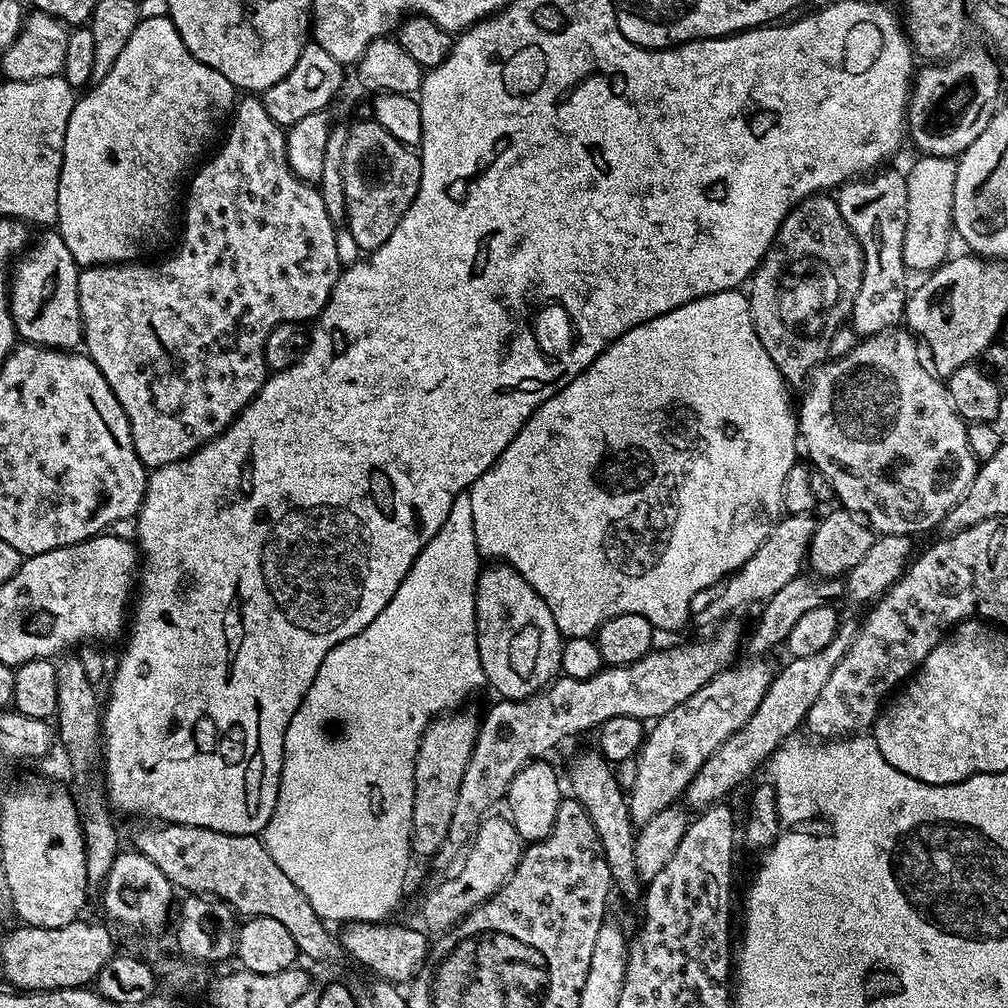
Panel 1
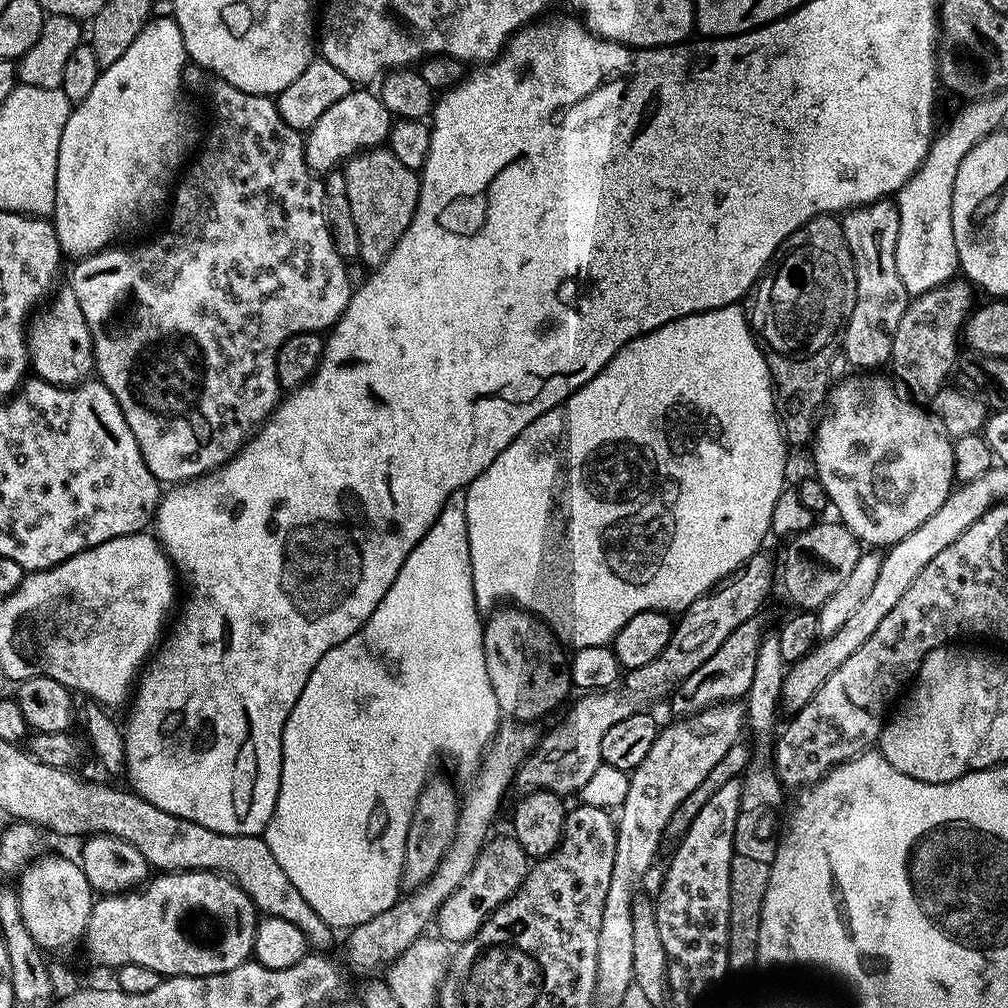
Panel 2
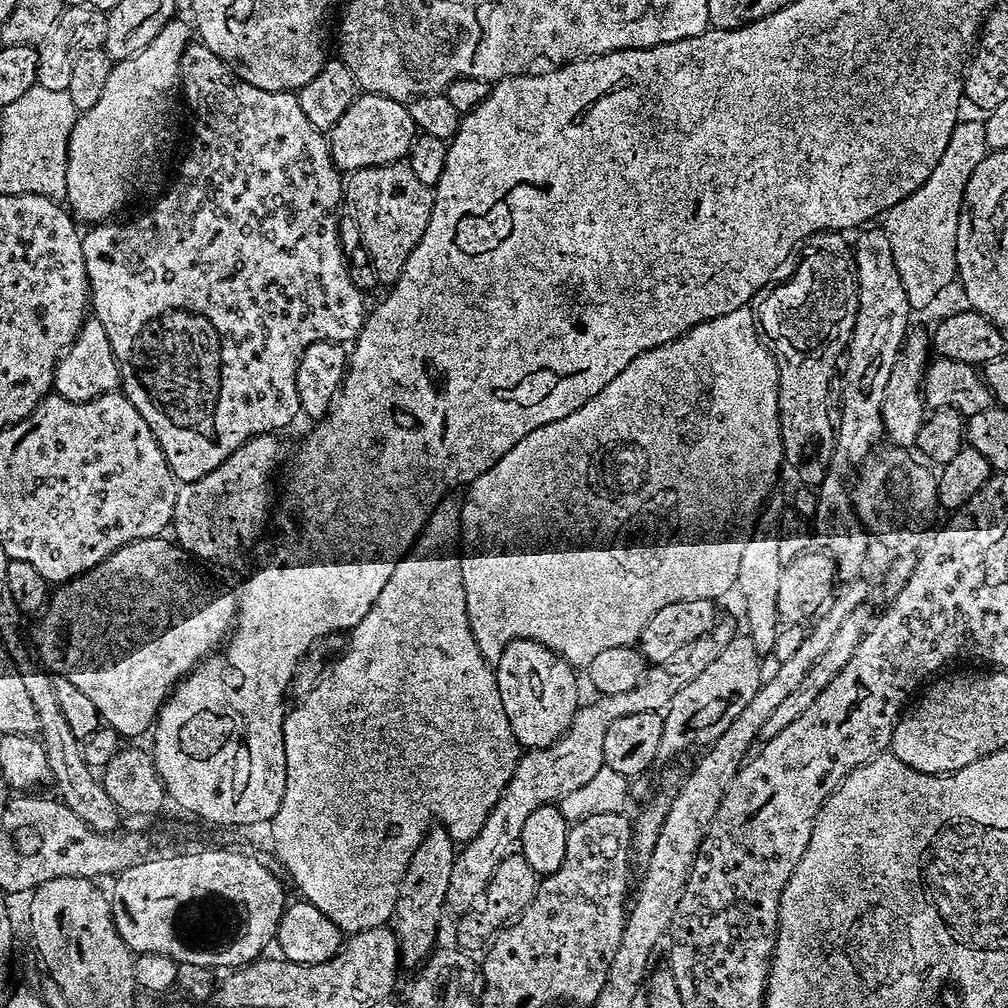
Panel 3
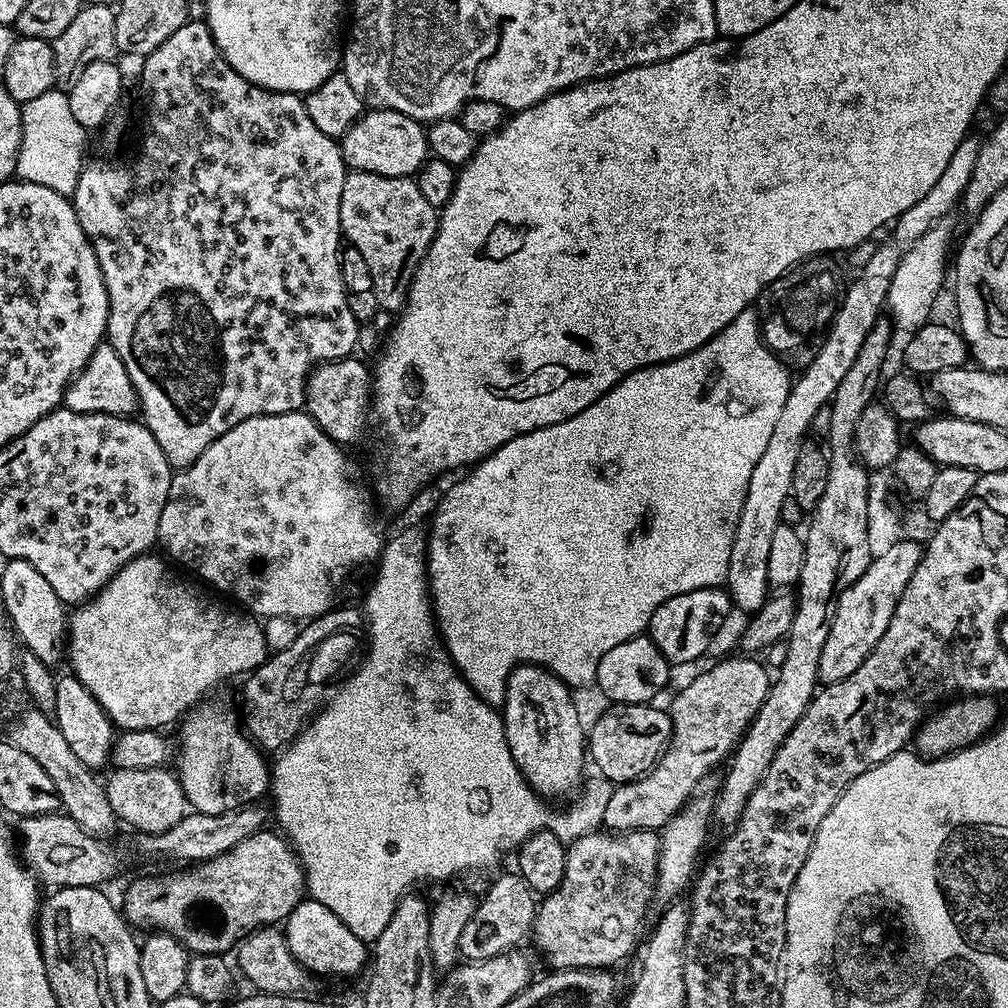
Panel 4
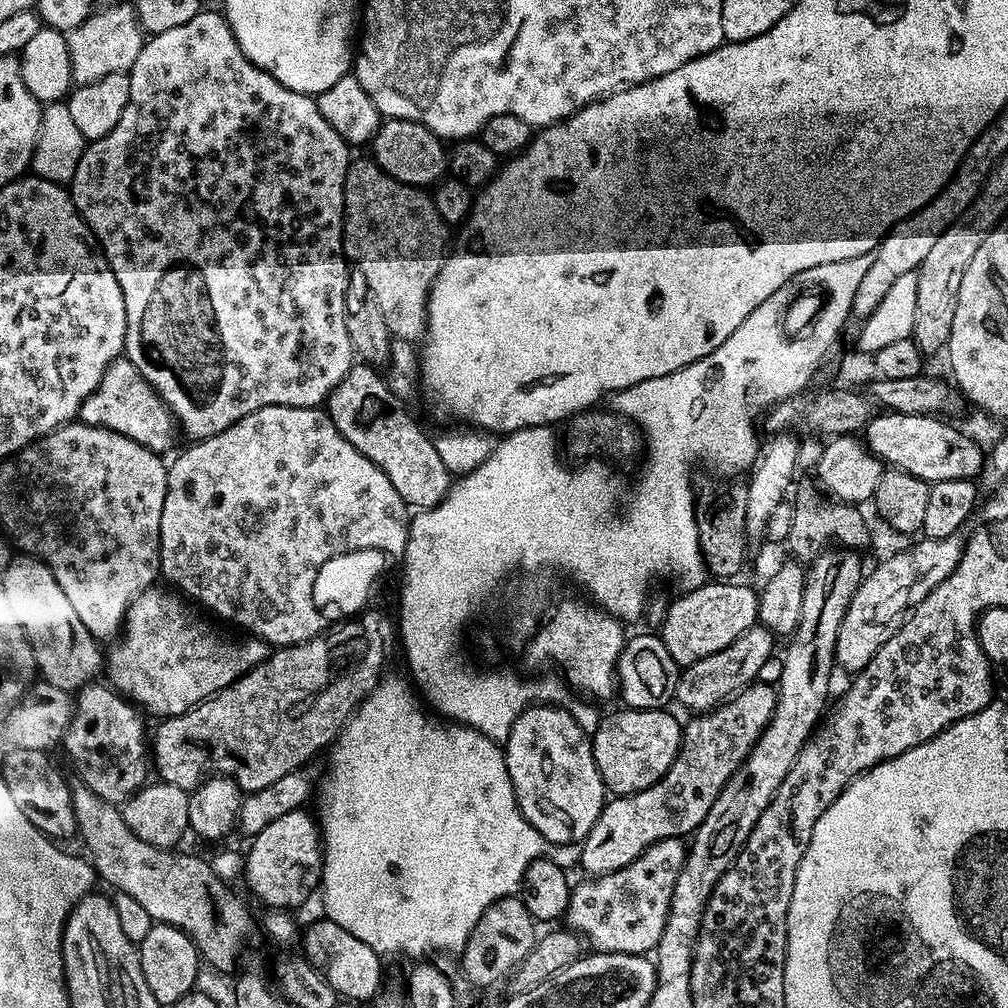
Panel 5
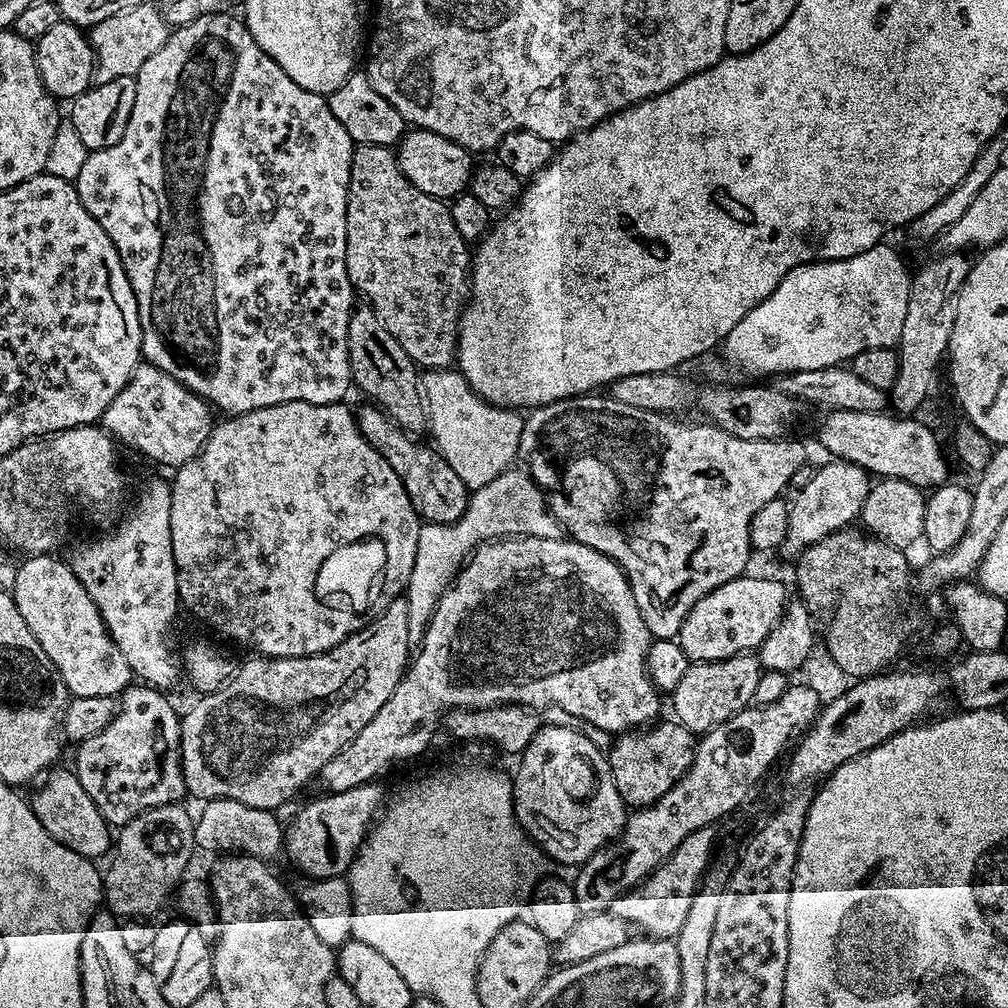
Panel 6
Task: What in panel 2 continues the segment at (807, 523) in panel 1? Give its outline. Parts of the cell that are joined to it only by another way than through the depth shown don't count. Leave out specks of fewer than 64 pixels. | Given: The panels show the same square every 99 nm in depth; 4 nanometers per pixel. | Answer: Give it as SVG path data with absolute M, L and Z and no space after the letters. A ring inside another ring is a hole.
M757 554L727 582L699 596L675 621L672 640L666 650L662 650L662 654L654 658L654 662L646 662L646 666L638 666L627 673L628 678L626 676L622 682L625 694L596 690L591 694L581 695L584 697L573 706L572 712L565 714L564 721L557 728L541 735L538 747L516 772L515 787L532 790L539 786L557 794L579 793L586 782L594 778L595 771L602 763L602 738L606 730L610 730L610 726L615 723L622 722L622 718L633 716L641 709L640 702L648 702L662 695L671 684L679 685L694 670L698 670L698 666L710 659L718 646L722 646L722 642L726 642L726 638L730 638L730 634L738 630L738 626L742 626L742 622L757 615L756 611L763 606L771 588L772 564L764 554Z

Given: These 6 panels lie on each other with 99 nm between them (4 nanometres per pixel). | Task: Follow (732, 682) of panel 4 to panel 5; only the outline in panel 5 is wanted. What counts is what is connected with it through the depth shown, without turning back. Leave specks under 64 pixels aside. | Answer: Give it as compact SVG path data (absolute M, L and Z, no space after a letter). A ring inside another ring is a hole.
M757 682L737 691L730 700L719 704L710 712L701 712L691 717L689 724L685 723L680 737L680 753L674 758L670 770L654 786L635 792L633 796L616 796L605 803L598 822L590 830L588 837L579 845L581 856L578 864L585 868L589 877L605 876L614 870L622 870L622 866L630 866L634 858L638 858L654 842L674 838L684 838L695 832L710 814L710 806L726 786L726 782L738 771L750 750L758 742L758 738L766 730L770 718L776 709L776 688L773 685Z

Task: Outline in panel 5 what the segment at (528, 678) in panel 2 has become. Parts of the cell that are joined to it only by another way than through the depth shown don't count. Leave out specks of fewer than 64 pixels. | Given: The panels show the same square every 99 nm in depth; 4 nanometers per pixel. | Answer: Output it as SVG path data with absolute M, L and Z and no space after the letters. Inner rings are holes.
M529 706L525 709L517 721L514 722L513 728L510 730L510 734L506 743L503 745L504 749L504 761L508 767L508 773L510 774L510 782L514 786L514 794L516 795L516 801L520 807L520 812L530 822L530 826L534 826L536 836L542 838L545 836L549 840L552 846L560 844L577 844L579 845L590 834L590 830L594 826L594 822L598 822L598 816L602 814L606 803L606 789L604 786L604 779L602 774L598 774L598 766L594 762L592 757L592 741L589 733L583 732L578 726L578 722L574 722L574 718L564 708L551 707L551 706Z

